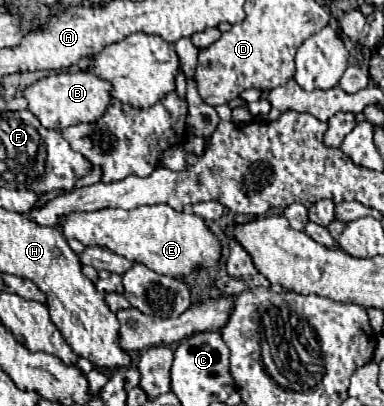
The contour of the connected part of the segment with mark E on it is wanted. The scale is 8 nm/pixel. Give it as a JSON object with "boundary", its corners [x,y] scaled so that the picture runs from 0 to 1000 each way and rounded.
{"boundary":[[[365,507],[349,517],[276,512],[250,522],[177,527],[151,567],[172,591],[193,586],[219,606],[266,606],[344,645],[370,645],[401,670],[443,680],[484,680],[521,655],[563,655],[573,640],[573,601],[510,527],[458,522],[443,507]]]}

